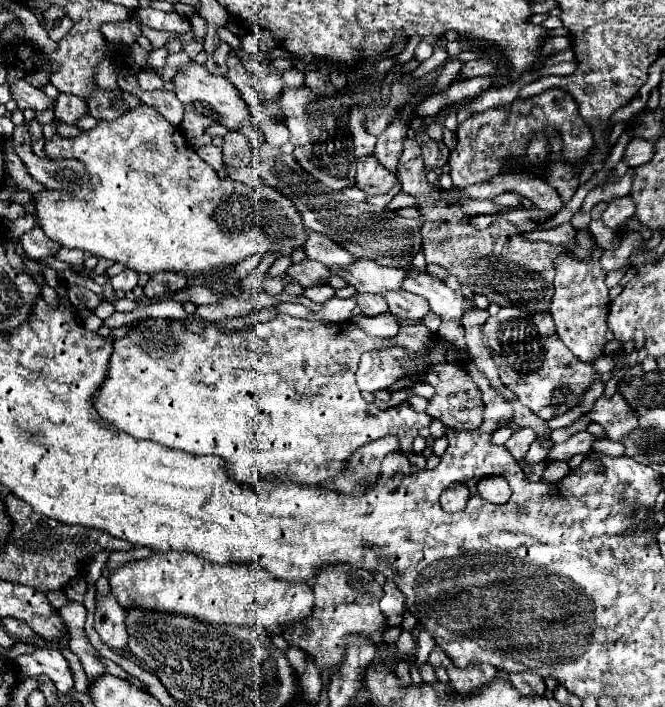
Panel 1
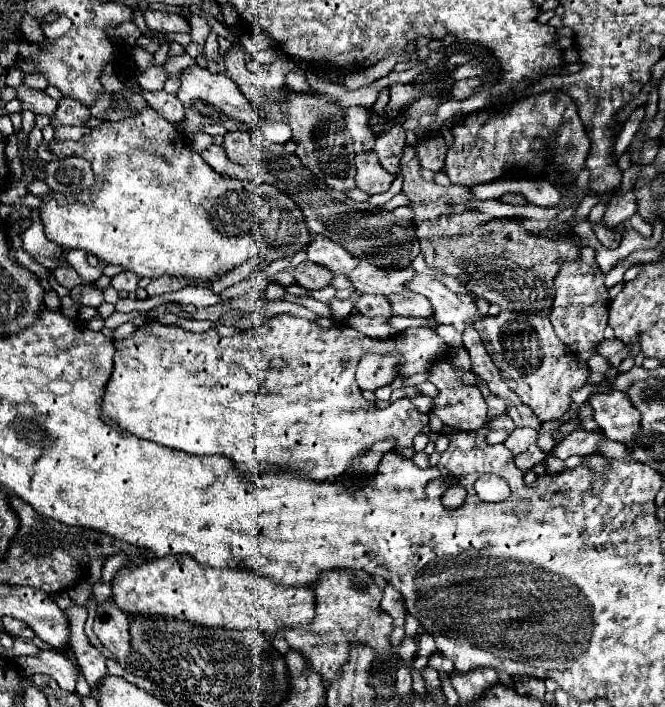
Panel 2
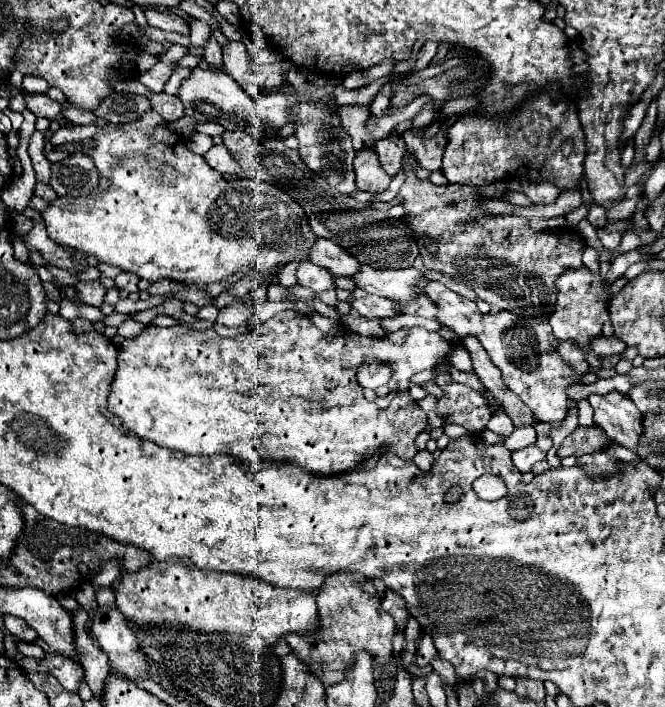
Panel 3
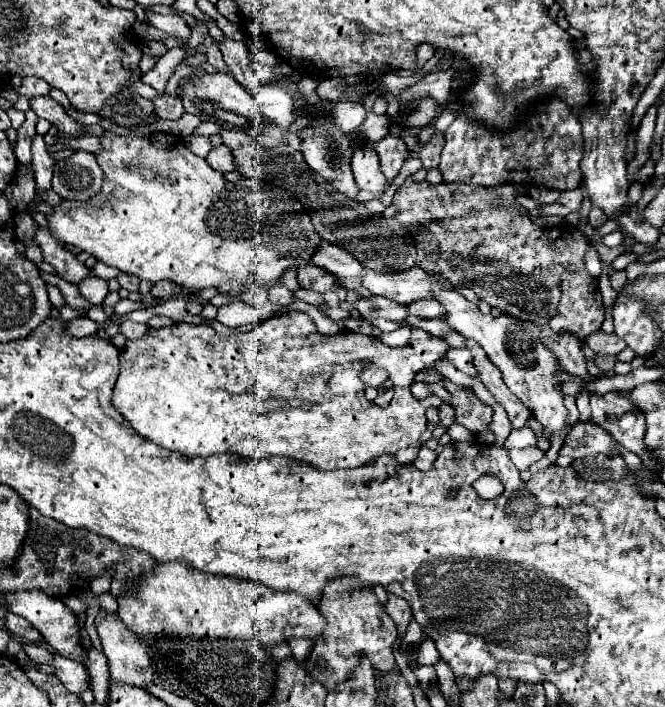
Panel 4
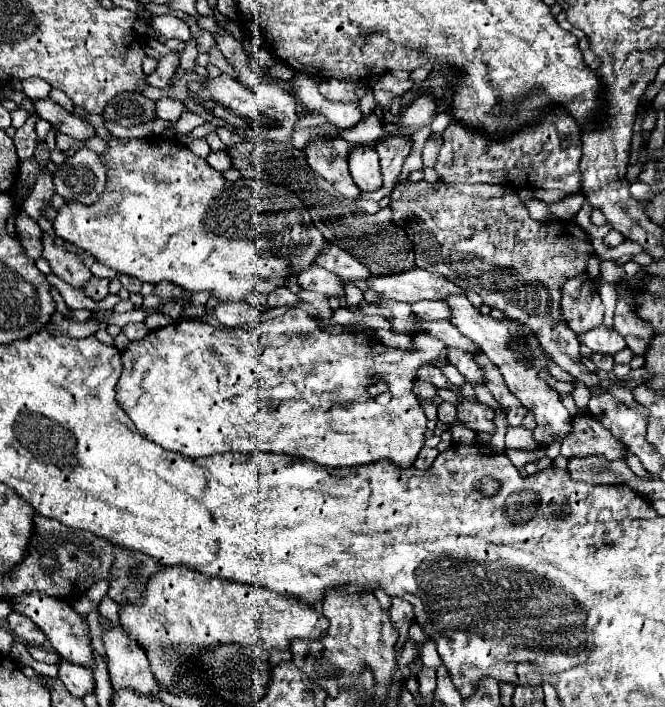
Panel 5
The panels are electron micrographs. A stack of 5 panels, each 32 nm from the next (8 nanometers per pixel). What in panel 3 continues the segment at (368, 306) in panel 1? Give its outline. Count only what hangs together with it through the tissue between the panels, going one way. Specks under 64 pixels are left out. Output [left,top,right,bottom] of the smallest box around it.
[352,296,402,318]

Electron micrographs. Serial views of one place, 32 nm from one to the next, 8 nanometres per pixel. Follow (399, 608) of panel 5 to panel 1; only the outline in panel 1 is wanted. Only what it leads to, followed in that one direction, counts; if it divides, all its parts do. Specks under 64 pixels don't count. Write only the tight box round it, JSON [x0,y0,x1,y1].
[380,580,404,626]

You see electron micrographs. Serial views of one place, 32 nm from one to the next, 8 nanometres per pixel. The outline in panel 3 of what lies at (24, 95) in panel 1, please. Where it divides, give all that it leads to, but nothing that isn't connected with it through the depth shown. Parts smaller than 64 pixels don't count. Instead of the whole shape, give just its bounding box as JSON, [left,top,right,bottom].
[26,94,74,128]

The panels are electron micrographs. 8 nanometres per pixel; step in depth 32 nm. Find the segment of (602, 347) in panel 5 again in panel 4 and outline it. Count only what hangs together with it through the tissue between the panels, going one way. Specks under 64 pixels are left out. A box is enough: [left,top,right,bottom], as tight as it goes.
[584,330,626,356]

